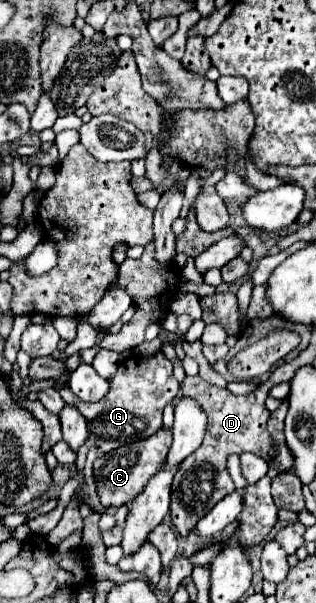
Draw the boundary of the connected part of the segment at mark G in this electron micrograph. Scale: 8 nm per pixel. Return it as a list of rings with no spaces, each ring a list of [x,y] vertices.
[[[161,351],[151,357],[143,357],[135,353],[129,359],[121,361],[115,377],[109,379],[111,389],[103,401],[99,403],[79,401],[79,397],[75,397],[69,387],[63,387],[59,393],[65,403],[75,405],[83,413],[83,417],[87,419],[89,439],[97,445],[97,449],[107,453],[117,449],[119,445],[145,439],[151,433],[159,431],[159,427],[163,425],[161,421],[163,407],[171,403],[179,393],[179,383],[171,371],[173,371],[173,363]]]

